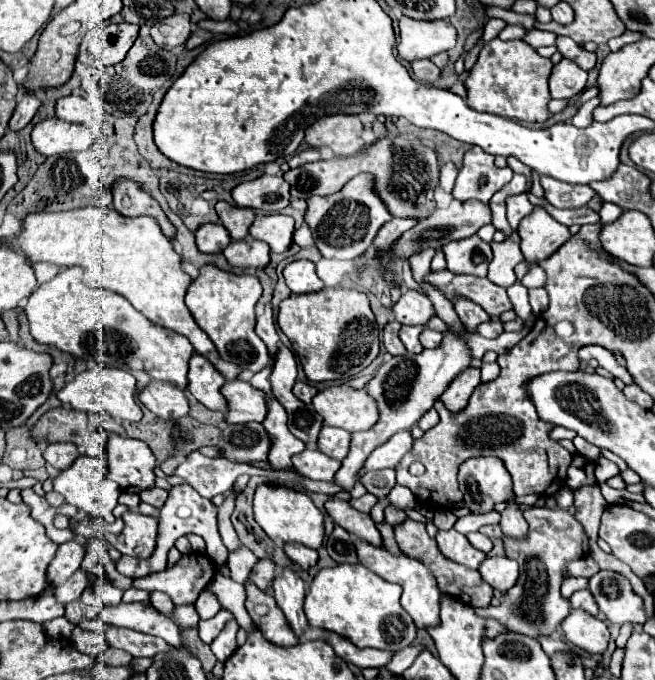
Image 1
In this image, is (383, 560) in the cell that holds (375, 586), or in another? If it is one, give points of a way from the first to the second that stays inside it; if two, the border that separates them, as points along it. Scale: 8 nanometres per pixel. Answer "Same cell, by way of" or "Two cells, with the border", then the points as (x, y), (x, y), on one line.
Two cells, with the border (359, 564), (364, 565), (364, 567), (373, 571), (376, 575), (386, 579), (386, 581), (391, 581), (402, 587), (400, 605), (411, 615), (417, 628)

